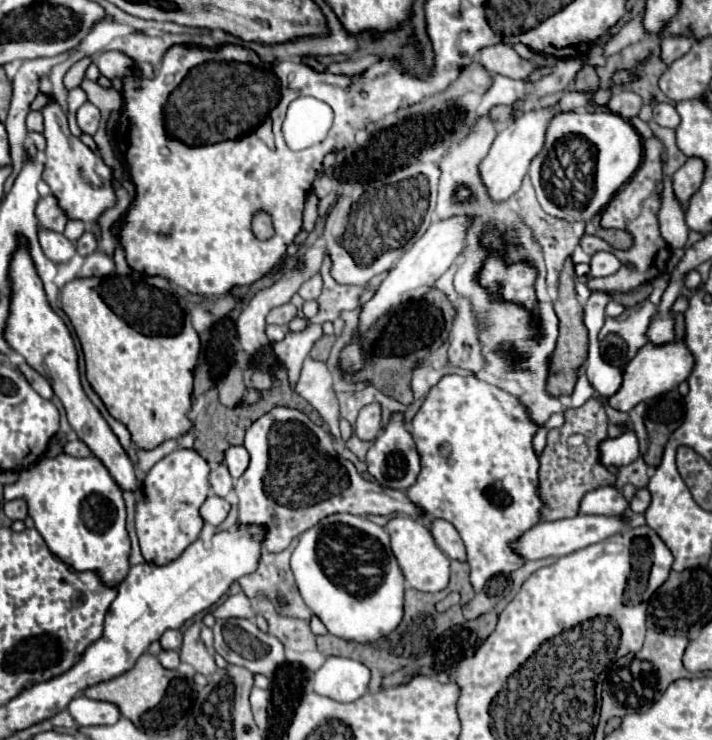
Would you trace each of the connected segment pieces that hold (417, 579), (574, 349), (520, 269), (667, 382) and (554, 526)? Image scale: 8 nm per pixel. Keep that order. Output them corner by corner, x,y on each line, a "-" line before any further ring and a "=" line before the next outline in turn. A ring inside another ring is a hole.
401,515
401,517
393,517
387,525
385,531
391,537
391,551
405,575
405,581
419,591
427,591
427,593
435,593
435,591
443,591
449,583
449,559
447,555
435,545
429,529
425,525
421,525
417,519
=
571,259
565,261
565,267
559,275
559,297
555,301
555,313
559,317
559,339
555,351
549,361
549,377
547,377
547,391
551,395
571,395
575,381
577,381
577,367
587,359
587,329
583,325
583,307
575,297
575,263
=
493,255
481,269
481,283
495,297
521,303
527,309
535,309
535,269
525,263
507,265
499,255
=
683,341
681,343
645,343
625,367
623,385
613,397
609,397
609,405
619,411
631,411
641,401
647,401
671,389
677,389
677,385
689,377
691,369
693,369
693,357
=
577,515
573,519
543,521
543,523
537,523
531,531
527,531
527,535
519,539
519,543
515,543
515,551
519,551
525,559
563,557
623,531
623,527
625,527
625,521
621,521
619,517
605,517
605,515

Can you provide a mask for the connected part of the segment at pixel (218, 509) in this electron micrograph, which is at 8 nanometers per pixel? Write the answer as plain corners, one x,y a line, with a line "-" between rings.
211,495
211,497
207,497
207,501
201,505
201,517
203,517
203,521
205,523
209,523
209,525
219,525
219,523
223,523
223,519
227,517
227,513
229,513
229,503
225,501
225,499
221,499
221,497
217,497
217,495

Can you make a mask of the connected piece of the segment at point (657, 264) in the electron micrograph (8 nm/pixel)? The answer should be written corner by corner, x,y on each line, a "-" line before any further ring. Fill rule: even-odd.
657,137
645,139
643,141
645,153
643,153
643,163
639,165
639,169
635,171
635,175
617,191
617,195
609,201
609,205
605,207
603,215
601,215
601,225
603,227
615,227
615,229
625,229
633,235
633,245
625,251
617,251
613,249
607,241
595,237
595,235
583,235
581,237
581,247
585,253
593,255
595,251
609,251
613,253
623,265
629,267
621,267
617,273
609,275
609,277
601,277
601,279
589,279
587,287
591,291
603,291
603,293
629,293
633,289
637,289
639,285
655,279
657,275
663,275
667,259
669,259
669,245
665,243
665,239
661,237
659,231
659,221
657,221
657,213
661,207
661,193
663,193
663,143

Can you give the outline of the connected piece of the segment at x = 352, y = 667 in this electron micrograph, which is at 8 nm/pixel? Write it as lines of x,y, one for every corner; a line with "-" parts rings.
327,657
315,673
315,691
339,703
351,703
367,693
369,671
363,663
345,657

